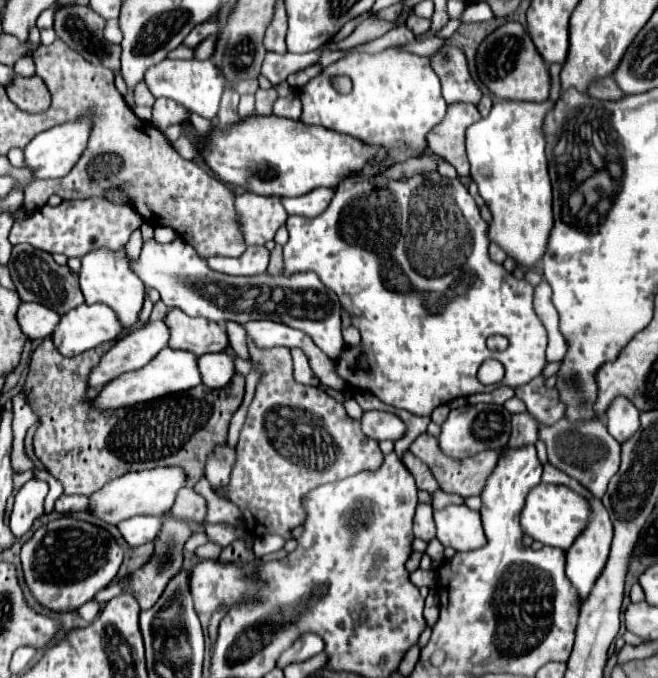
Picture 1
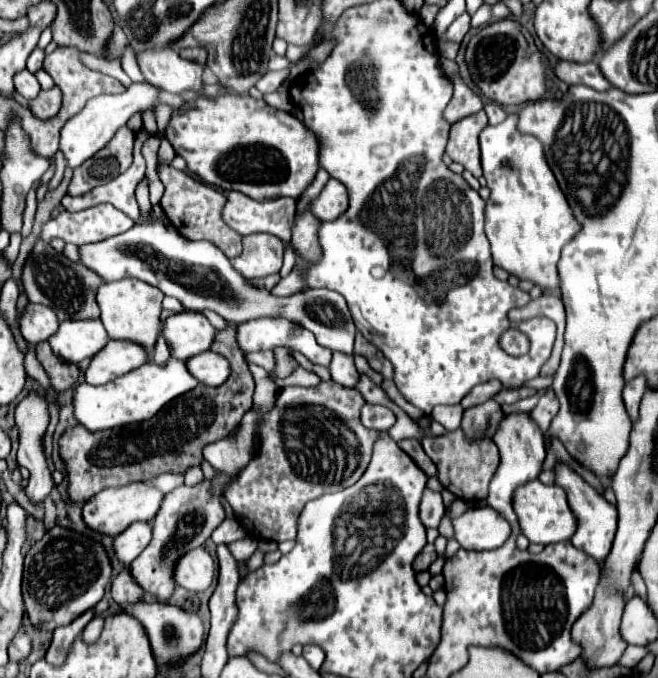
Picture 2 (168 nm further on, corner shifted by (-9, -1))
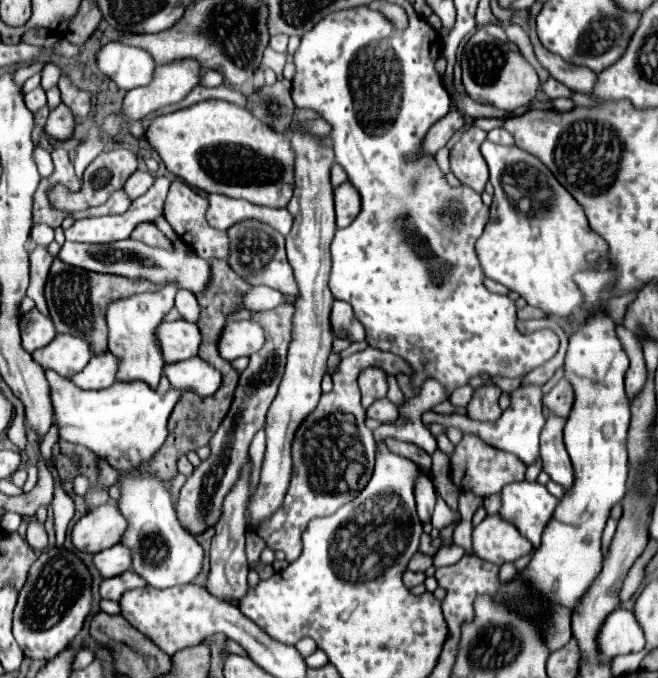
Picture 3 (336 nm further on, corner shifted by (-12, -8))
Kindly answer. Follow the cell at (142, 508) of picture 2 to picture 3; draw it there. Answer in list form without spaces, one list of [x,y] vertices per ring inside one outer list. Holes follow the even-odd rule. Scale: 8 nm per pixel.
[[[100,505],[76,521],[70,539],[78,551],[94,555],[116,545],[124,529],[126,521],[120,515],[120,509],[112,505]]]

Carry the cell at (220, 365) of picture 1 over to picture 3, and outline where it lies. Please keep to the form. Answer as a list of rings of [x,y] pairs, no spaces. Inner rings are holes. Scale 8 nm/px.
[[[200,357],[184,359],[172,365],[164,365],[164,375],[170,385],[180,391],[192,391],[200,397],[210,397],[220,387],[222,375]]]

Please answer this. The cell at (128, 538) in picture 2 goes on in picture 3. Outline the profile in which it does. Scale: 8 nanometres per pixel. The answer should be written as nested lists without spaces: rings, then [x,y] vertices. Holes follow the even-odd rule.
[[[114,545],[112,549],[104,549],[92,557],[94,567],[102,577],[116,577],[132,567],[132,557],[128,553],[128,547]]]

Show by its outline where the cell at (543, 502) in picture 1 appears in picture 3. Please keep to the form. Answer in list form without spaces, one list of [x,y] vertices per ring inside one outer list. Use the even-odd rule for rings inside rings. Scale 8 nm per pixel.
[[[508,483],[502,491],[502,507],[498,515],[504,521],[516,525],[516,529],[534,545],[540,545],[542,531],[550,521],[558,499],[548,493],[548,489],[540,483]]]

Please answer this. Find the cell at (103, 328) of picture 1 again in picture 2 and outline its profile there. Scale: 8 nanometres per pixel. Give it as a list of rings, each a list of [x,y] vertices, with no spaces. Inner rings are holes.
[[[101,318],[87,320],[65,320],[61,322],[57,334],[49,338],[53,354],[61,356],[65,362],[79,364],[85,358],[93,358],[109,342],[109,334],[103,328]]]

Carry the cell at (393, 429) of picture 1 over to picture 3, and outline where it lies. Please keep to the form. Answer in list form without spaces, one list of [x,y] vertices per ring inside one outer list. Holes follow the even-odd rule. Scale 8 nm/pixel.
[[[380,399],[380,401],[374,401],[368,407],[366,415],[372,417],[372,419],[378,419],[382,423],[384,421],[394,421],[394,419],[398,419],[398,407],[392,401],[388,401],[388,399]]]

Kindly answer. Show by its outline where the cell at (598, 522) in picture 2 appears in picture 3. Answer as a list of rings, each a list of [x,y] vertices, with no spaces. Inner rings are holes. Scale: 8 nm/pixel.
[[[550,415],[540,433],[540,459],[544,471],[550,475],[554,483],[560,483],[564,489],[572,485],[572,463],[568,461],[568,453],[562,443],[562,429],[566,425],[566,417]]]

